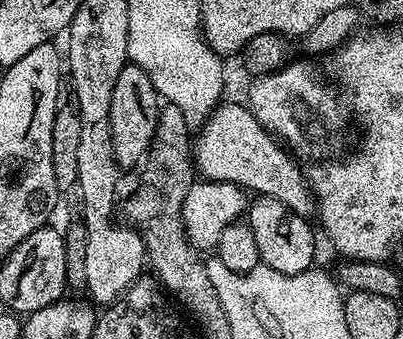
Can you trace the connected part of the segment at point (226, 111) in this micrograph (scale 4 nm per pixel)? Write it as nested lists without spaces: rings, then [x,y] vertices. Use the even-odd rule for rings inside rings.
[[[223,102],[212,111],[194,137],[193,159],[198,175],[204,180],[238,184],[248,193],[277,198],[299,216],[310,217],[316,211],[315,196],[304,169],[302,172],[295,165],[296,157],[263,129],[246,103]]]

